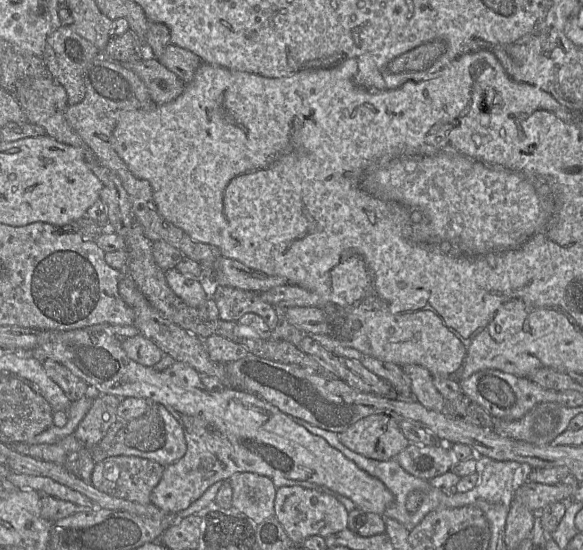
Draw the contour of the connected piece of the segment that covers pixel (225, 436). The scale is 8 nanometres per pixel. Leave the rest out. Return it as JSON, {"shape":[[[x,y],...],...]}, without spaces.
{"shape":[[[86,328],[67,330],[67,331],[41,331],[40,332],[40,343],[30,352],[19,352],[19,353],[28,353],[28,356],[32,356],[38,359],[40,362],[44,362],[48,359],[54,360],[66,368],[68,368],[74,375],[85,381],[89,386],[95,387],[100,394],[109,394],[117,396],[121,399],[134,397],[134,398],[143,398],[150,402],[153,405],[163,405],[172,415],[173,417],[180,423],[182,429],[184,431],[187,450],[185,455],[179,459],[178,461],[166,466],[164,468],[161,480],[155,486],[155,488],[151,492],[151,501],[150,503],[155,505],[165,514],[175,514],[182,510],[185,510],[189,507],[194,501],[196,501],[201,495],[214,483],[218,481],[229,481],[229,479],[235,473],[241,472],[252,472],[257,473],[262,476],[266,476],[271,478],[287,478],[291,480],[303,480],[311,483],[315,483],[318,485],[323,485],[330,490],[349,498],[355,505],[356,508],[359,508],[363,511],[368,511],[372,513],[376,513],[382,515],[383,512],[392,504],[393,495],[389,491],[389,489],[381,482],[379,479],[369,475],[364,470],[360,469],[353,461],[348,459],[344,454],[342,454],[339,450],[332,447],[324,438],[314,435],[310,433],[303,426],[296,424],[292,417],[281,412],[277,407],[272,404],[264,401],[262,398],[258,397],[253,393],[249,393],[247,391],[243,391],[240,389],[234,389],[232,387],[226,387],[221,391],[211,391],[208,390],[203,383],[201,382],[201,375],[190,365],[175,361],[170,367],[163,371],[157,371],[153,367],[143,366],[132,359],[130,359],[125,351],[122,348],[122,340],[115,336],[109,330],[101,330],[101,331],[91,331]]]}

